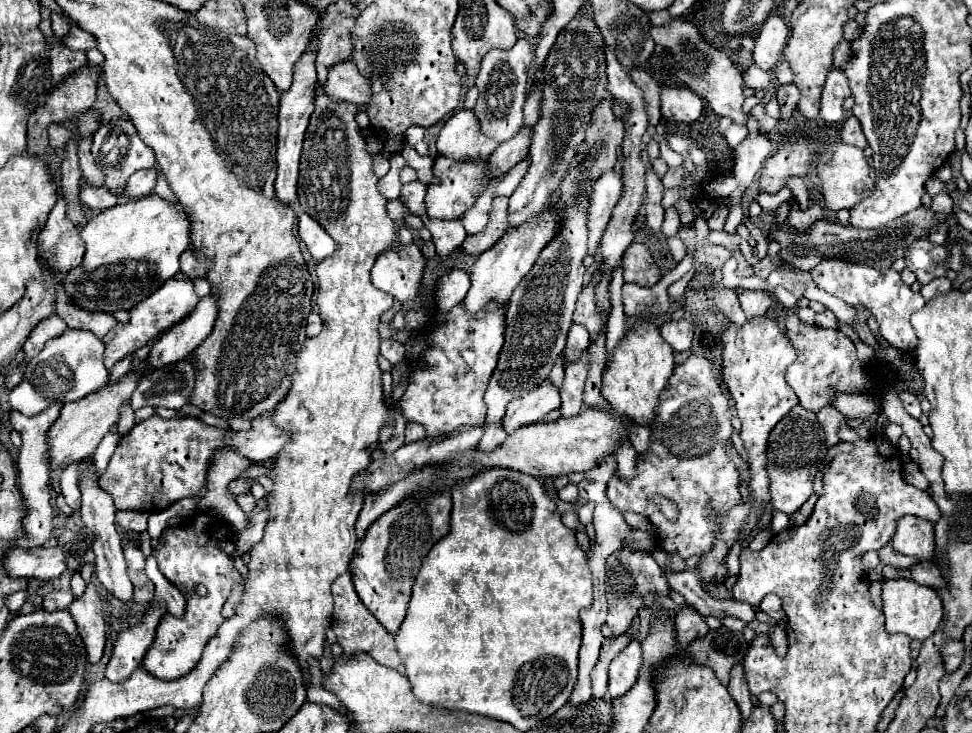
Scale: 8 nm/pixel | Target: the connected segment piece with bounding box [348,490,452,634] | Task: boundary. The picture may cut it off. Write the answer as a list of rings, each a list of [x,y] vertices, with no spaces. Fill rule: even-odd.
[[[448,490],[432,496],[408,496],[370,524],[364,540],[350,560],[348,570],[352,574],[352,584],[358,598],[390,634],[400,628],[406,616],[412,584],[422,558],[428,554],[434,542],[438,542],[450,530],[450,510],[452,502]]]

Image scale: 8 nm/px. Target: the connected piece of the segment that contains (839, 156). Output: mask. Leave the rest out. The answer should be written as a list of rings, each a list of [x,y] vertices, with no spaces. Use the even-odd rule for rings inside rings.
[[[844,142],[828,144],[818,158],[818,176],[822,180],[822,196],[828,210],[838,212],[842,208],[854,208],[858,202],[868,198],[874,190],[874,182],[868,176],[870,168],[860,148],[848,146]]]

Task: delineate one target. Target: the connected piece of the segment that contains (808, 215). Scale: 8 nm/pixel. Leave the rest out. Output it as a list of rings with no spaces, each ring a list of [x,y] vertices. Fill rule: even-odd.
[[[814,204],[814,206],[806,208],[806,210],[800,210],[798,206],[794,206],[792,212],[790,212],[788,222],[790,222],[792,228],[804,232],[804,230],[810,228],[812,222],[816,222],[816,220],[820,220],[820,218],[824,218],[824,210],[822,210],[818,204]]]

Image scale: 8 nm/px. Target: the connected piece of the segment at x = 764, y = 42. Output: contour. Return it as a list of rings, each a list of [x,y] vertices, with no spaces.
[[[770,16],[762,26],[760,34],[756,36],[754,64],[770,72],[782,60],[782,50],[786,46],[786,40],[788,40],[788,26],[784,18]]]

